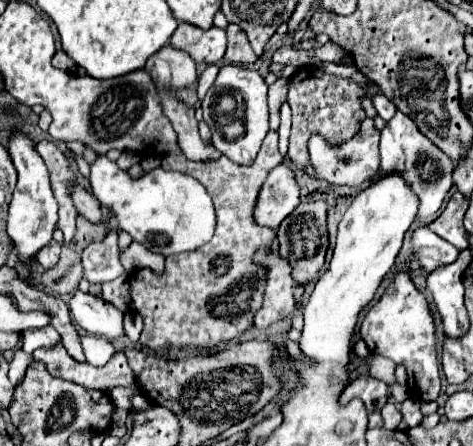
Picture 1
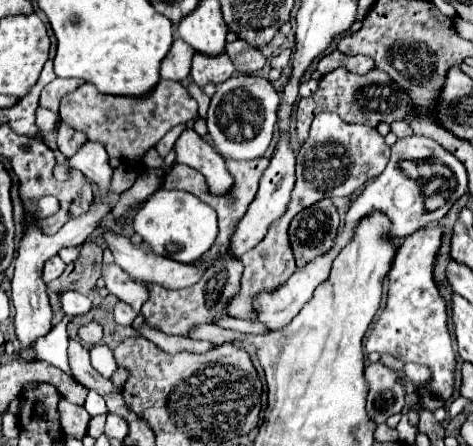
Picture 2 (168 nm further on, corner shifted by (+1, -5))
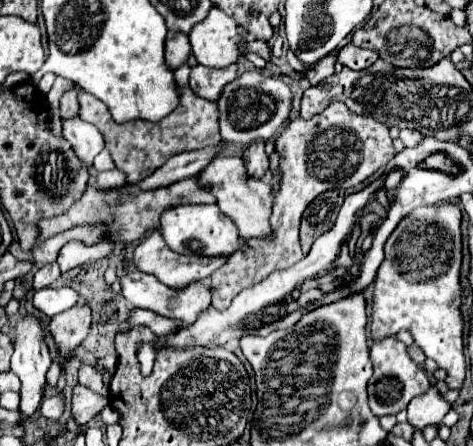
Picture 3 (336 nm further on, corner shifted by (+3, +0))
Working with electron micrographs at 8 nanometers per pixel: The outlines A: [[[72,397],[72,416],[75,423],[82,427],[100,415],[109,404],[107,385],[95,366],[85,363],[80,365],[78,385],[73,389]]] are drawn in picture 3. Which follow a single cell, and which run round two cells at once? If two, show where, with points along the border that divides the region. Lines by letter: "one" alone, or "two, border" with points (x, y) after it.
A: two, border (78, 384), (83, 384), (93, 391), (107, 396)

